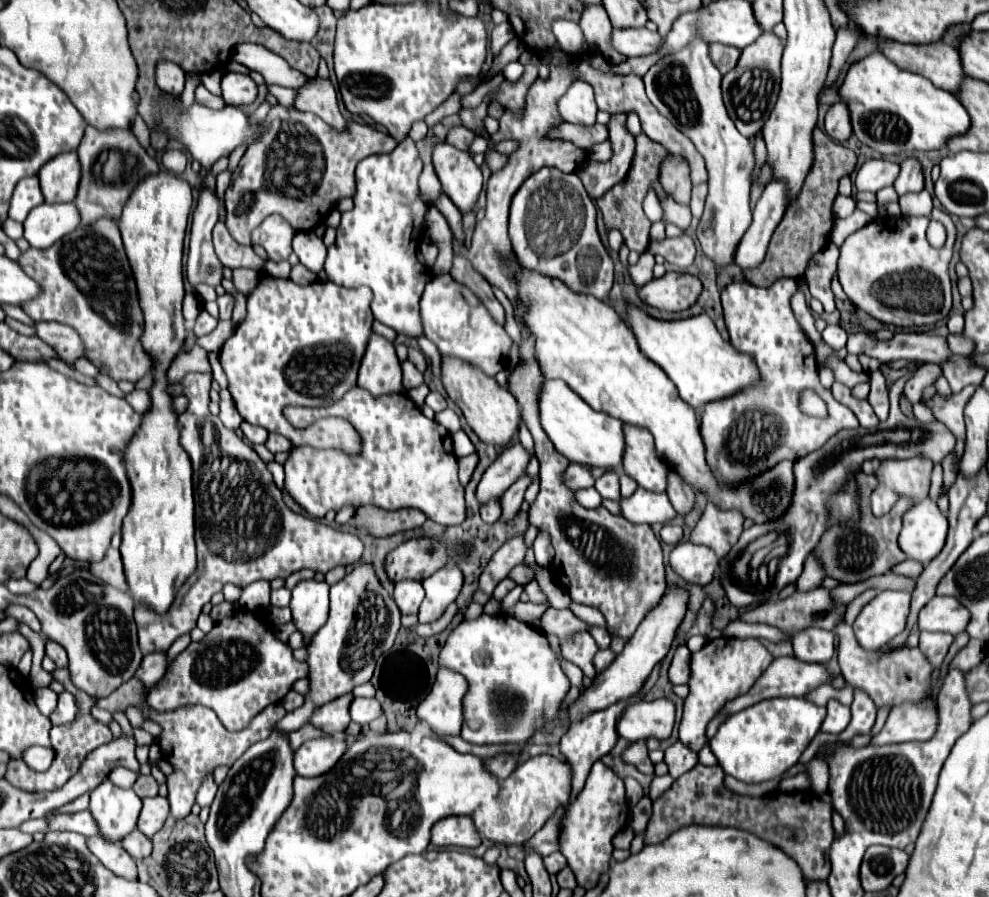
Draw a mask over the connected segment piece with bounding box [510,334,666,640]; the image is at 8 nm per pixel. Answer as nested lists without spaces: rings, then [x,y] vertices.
[[[522,334],[522,356],[526,358],[526,364],[518,366],[514,370],[514,374],[510,376],[510,392],[520,402],[522,418],[524,418],[524,422],[526,422],[526,426],[528,426],[532,438],[534,438],[534,450],[536,450],[536,456],[540,460],[540,492],[538,492],[536,502],[530,506],[528,522],[552,536],[552,546],[554,546],[556,554],[554,554],[550,570],[552,570],[554,578],[566,588],[570,598],[578,604],[598,608],[606,618],[606,626],[608,626],[610,636],[618,636],[622,640],[628,640],[636,632],[638,622],[644,620],[644,614],[652,606],[656,606],[656,602],[662,598],[662,594],[666,590],[666,572],[664,572],[662,546],[660,546],[658,538],[654,536],[654,532],[648,524],[632,524],[624,516],[610,514],[604,506],[600,506],[596,510],[586,510],[574,500],[572,490],[568,490],[564,486],[562,470],[570,462],[562,454],[556,452],[550,438],[544,434],[544,430],[540,426],[540,418],[538,418],[538,410],[536,410],[536,392],[540,390],[540,384],[544,380],[540,378],[540,370],[536,370],[536,362],[532,362],[532,346],[530,344],[532,344],[532,338],[528,338],[528,334]]]

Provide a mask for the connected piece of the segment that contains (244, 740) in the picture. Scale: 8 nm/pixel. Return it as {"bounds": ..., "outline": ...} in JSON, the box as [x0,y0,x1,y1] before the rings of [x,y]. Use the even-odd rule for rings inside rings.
{"bounds":[96,678,286,818],"outline":[[[130,678],[128,682],[124,682],[124,686],[120,686],[120,690],[116,690],[108,698],[102,698],[96,702],[98,708],[108,710],[110,714],[120,712],[120,710],[126,712],[128,706],[136,706],[136,704],[140,704],[144,718],[150,718],[152,722],[156,722],[162,728],[162,732],[158,736],[158,746],[164,754],[162,758],[166,758],[174,766],[174,772],[166,779],[170,814],[174,818],[186,818],[190,814],[190,810],[196,802],[196,792],[208,772],[212,772],[218,766],[232,766],[252,744],[268,738],[272,734],[276,722],[282,720],[286,714],[286,710],[280,704],[272,704],[264,712],[260,712],[250,722],[250,726],[246,726],[244,730],[228,732],[228,730],[224,730],[224,726],[216,718],[216,714],[210,708],[204,708],[200,704],[198,706],[188,704],[188,706],[180,706],[180,708],[168,710],[168,712],[152,710],[146,702],[146,686],[138,678]]]}

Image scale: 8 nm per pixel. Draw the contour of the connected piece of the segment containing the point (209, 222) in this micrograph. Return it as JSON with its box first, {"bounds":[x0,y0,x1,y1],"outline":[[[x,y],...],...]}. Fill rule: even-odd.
{"bounds":[188,186,222,286],"outline":[[[202,186],[198,204],[192,214],[190,252],[188,252],[188,280],[192,286],[204,282],[218,286],[222,282],[222,262],[212,246],[212,228],[220,218],[220,198],[210,188]]]}

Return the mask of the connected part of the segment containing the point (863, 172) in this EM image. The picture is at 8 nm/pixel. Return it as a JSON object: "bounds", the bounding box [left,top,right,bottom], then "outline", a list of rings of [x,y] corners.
{"bounds":[856,158,900,192],"outline":[[[884,158],[878,160],[866,160],[862,164],[862,168],[856,174],[856,188],[868,190],[868,192],[878,192],[886,186],[892,186],[896,176],[900,174],[900,164],[898,162],[890,162]]]}

